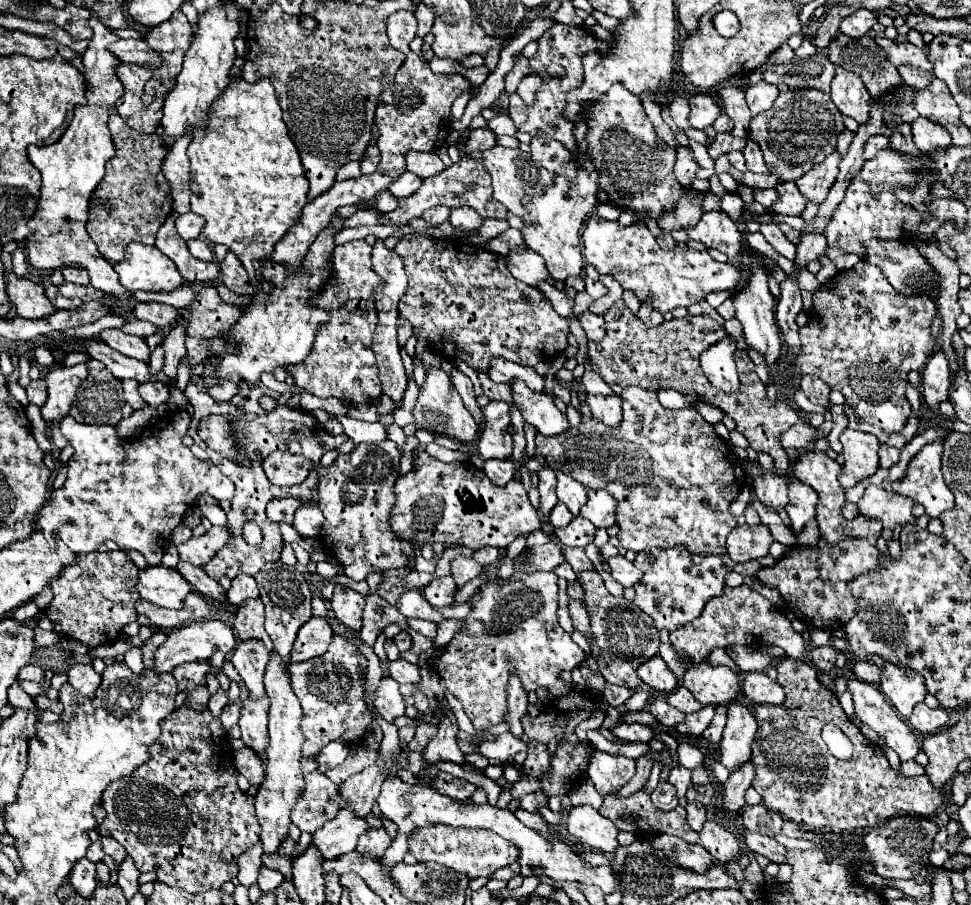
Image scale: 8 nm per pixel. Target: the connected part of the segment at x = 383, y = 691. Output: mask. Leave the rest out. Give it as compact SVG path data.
M385 676L381 680L379 692L373 704L387 722L393 722L395 718L405 714L405 696L399 692L399 684L391 676Z

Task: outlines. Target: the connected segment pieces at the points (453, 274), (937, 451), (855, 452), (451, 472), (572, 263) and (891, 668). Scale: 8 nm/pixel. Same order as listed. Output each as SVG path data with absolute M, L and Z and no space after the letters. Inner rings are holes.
M419 238L411 242L399 242L395 252L405 260L405 272L409 276L409 288L399 304L399 314L413 326L413 334L419 340L427 340L427 346L441 358L465 360L477 372L489 372L493 358L517 362L521 366L535 366L537 362L551 362L567 348L569 320L561 318L541 290L531 288L511 276L507 260L481 246L461 240Z
M941 442L925 444L921 452L909 462L905 476L893 484L893 492L913 498L915 502L925 506L925 512L933 518L955 506L953 494L943 482L941 454Z
M845 430L841 434L843 444L843 474L839 476L839 482L845 490L853 488L857 482L869 478L879 468L879 440L873 434L857 432L857 430Z
M425 446L413 450L417 456L411 472L397 478L393 488L395 504L389 524L397 538L407 540L413 548L443 542L447 546L461 544L473 550L495 546L505 548L515 538L539 528L539 516L533 510L521 482L511 480L505 486L495 486L469 462L441 462L427 454Z
M585 164L585 170L577 174L575 180L565 180L555 176L551 188L543 192L539 198L525 198L527 216L523 218L525 230L521 232L525 244L543 256L549 274L555 280L565 280L569 276L583 276L583 254L581 254L581 228L589 216L589 212L597 206L597 172L591 164Z
M883 662L883 676L879 688L903 718L909 718L915 704L923 702L927 694L921 676L917 676L913 670L889 662Z

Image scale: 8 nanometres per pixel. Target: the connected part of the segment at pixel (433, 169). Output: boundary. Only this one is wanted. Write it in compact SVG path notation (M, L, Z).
M407 152L405 162L407 162L407 170L421 178L429 178L445 168L437 152Z

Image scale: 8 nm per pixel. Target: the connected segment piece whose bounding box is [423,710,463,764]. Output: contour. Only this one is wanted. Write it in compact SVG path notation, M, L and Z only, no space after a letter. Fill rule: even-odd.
M445 710L439 722L437 736L427 744L423 758L425 764L435 764L439 760L451 760L455 764L463 762L463 752L457 746L457 720L453 710Z

